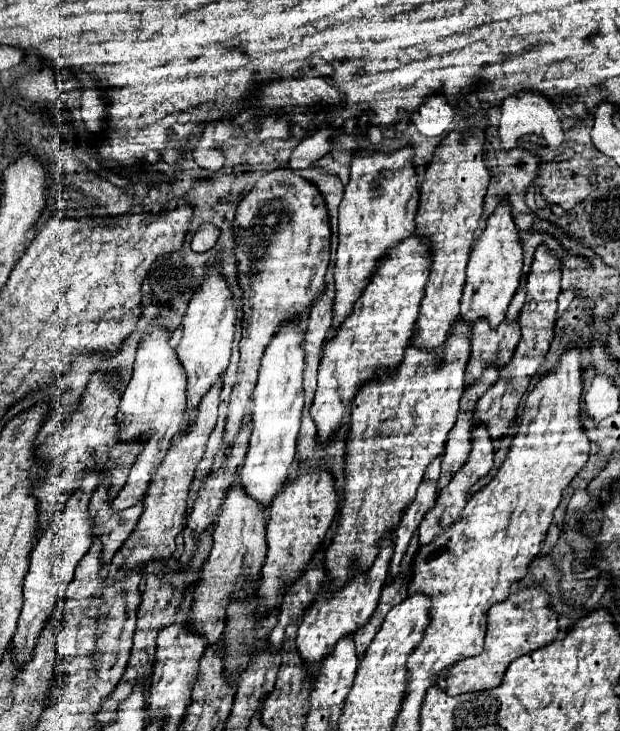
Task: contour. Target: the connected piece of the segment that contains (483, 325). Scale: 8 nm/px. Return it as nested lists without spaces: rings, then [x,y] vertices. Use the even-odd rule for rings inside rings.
[[[505,319],[495,329],[491,329],[487,321],[475,321],[471,337],[471,361],[467,365],[465,385],[477,381],[487,365],[505,365],[511,359],[519,337],[519,319]]]

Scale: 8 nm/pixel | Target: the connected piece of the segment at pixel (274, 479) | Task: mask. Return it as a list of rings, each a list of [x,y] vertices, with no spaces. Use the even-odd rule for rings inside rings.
[[[307,317],[303,321],[289,321],[275,337],[271,345],[267,345],[259,381],[253,391],[253,433],[249,441],[249,449],[245,455],[245,463],[239,471],[245,491],[265,507],[271,505],[271,499],[281,491],[283,483],[289,477],[289,465],[295,457],[295,443],[301,427],[301,411],[303,411],[303,371],[305,371],[305,339]]]

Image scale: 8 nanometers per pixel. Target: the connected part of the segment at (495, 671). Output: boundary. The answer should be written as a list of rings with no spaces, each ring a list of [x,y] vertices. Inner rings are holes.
[[[541,585],[523,587],[517,593],[511,593],[507,601],[501,601],[501,605],[493,605],[487,611],[487,635],[483,653],[471,659],[463,659],[447,671],[445,677],[447,695],[455,697],[471,691],[485,691],[497,687],[503,681],[505,669],[513,659],[531,653],[535,649],[541,649],[557,637],[559,633],[557,619],[559,619],[557,613],[549,605],[549,593]]]

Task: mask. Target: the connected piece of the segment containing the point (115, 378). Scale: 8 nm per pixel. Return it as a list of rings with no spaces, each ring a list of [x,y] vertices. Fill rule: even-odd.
[[[95,371],[91,375],[89,383],[87,383],[87,389],[85,389],[85,393],[81,397],[81,403],[79,403],[77,411],[67,421],[63,421],[61,429],[57,433],[53,433],[51,437],[47,437],[47,441],[37,451],[39,459],[47,459],[51,463],[49,477],[41,483],[41,489],[35,489],[35,497],[39,501],[39,531],[37,531],[37,535],[41,535],[41,531],[45,529],[47,521],[51,521],[53,515],[59,511],[59,509],[55,509],[53,503],[57,503],[59,495],[63,495],[63,493],[71,495],[73,491],[77,491],[79,489],[79,481],[85,477],[85,471],[89,471],[89,469],[109,469],[111,475],[115,475],[107,482],[100,482],[100,484],[109,485],[109,500],[111,502],[126,483],[127,473],[131,471],[131,465],[135,463],[135,457],[141,453],[143,445],[131,445],[131,441],[119,441],[119,423],[117,423],[119,401],[121,401],[121,375],[115,373],[115,371]]]

